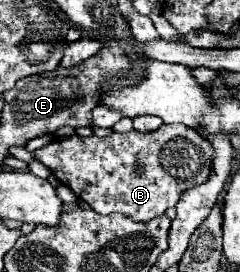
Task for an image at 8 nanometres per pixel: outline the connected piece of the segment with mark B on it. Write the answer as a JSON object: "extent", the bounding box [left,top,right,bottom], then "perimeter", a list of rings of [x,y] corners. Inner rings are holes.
{"extent":[34,124,212,222],"perimeter":[[[162,124],[154,132],[128,132],[128,134],[110,134],[106,138],[90,136],[82,138],[78,134],[68,138],[56,138],[48,142],[46,146],[34,150],[34,156],[62,182],[66,184],[80,200],[90,204],[92,210],[100,214],[120,212],[136,222],[152,220],[160,214],[164,214],[168,208],[176,206],[182,192],[186,188],[198,186],[208,180],[212,170],[212,146],[198,134],[194,128],[186,128],[184,124]],[[142,166],[142,174],[136,172],[136,168]]]}

